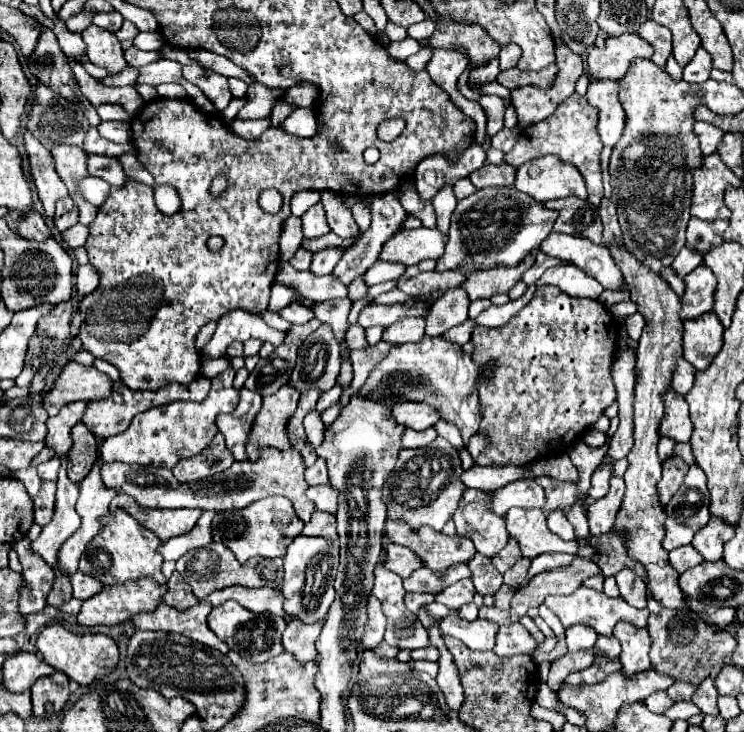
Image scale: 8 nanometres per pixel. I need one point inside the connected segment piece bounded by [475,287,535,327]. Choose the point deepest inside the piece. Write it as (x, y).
(494, 316)

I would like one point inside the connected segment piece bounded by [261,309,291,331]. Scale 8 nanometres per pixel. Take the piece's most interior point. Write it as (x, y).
(273, 319)

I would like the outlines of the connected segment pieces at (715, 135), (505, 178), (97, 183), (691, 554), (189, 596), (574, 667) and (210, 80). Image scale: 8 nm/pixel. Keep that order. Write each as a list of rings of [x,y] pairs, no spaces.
[[[701,121],[693,125],[693,131],[697,133],[697,137],[699,137],[699,141],[701,141],[701,151],[703,151],[703,155],[715,153],[717,147],[719,147],[719,143],[723,141],[723,131],[721,131],[721,129],[711,127],[711,125],[707,125],[707,123],[701,123]]]
[[[485,161],[485,165],[477,171],[473,171],[469,175],[471,183],[477,189],[485,189],[485,187],[501,187],[501,185],[511,185],[515,179],[515,167],[507,167],[507,163],[501,165],[493,165],[489,161]]]
[[[89,177],[89,179],[85,179],[83,183],[79,183],[81,195],[85,195],[85,199],[87,199],[89,203],[93,203],[95,207],[101,207],[101,205],[105,203],[105,199],[107,199],[107,195],[109,195],[109,189],[111,189],[111,187],[109,187],[105,181],[97,179],[97,177]]]
[[[685,545],[685,547],[679,547],[679,549],[675,549],[675,551],[669,553],[669,563],[679,573],[683,573],[683,571],[699,565],[701,561],[703,561],[703,555],[693,545]]]
[[[173,573],[171,579],[167,581],[167,593],[165,593],[163,601],[179,611],[185,611],[185,609],[193,607],[195,603],[199,603],[199,599],[195,599],[191,587],[187,587],[187,583],[183,583],[179,573]]]
[[[581,649],[575,653],[567,651],[563,657],[559,657],[551,663],[547,685],[551,687],[551,691],[557,691],[569,673],[587,669],[591,663],[593,663],[593,651],[591,649]]]
[[[185,65],[183,67],[183,77],[189,83],[197,85],[207,95],[207,99],[215,107],[215,113],[221,113],[229,105],[231,93],[229,93],[229,81],[227,81],[227,77],[223,77],[223,75],[215,73],[215,71],[203,69],[199,65]]]

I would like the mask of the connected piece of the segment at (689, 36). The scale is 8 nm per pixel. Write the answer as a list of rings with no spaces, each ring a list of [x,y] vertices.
[[[655,5],[651,17],[659,25],[665,25],[671,29],[671,33],[673,33],[673,55],[675,55],[677,63],[681,67],[685,67],[701,45],[701,39],[689,21],[687,9],[685,7],[661,9],[659,5]]]

